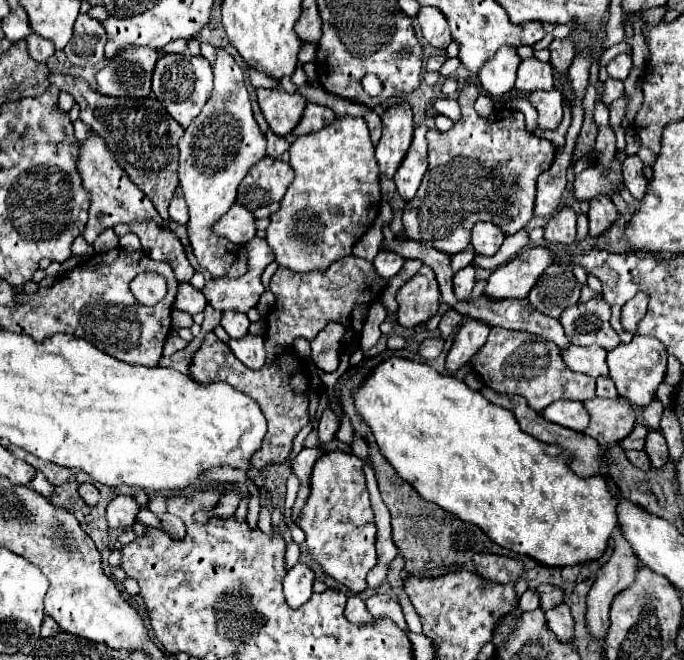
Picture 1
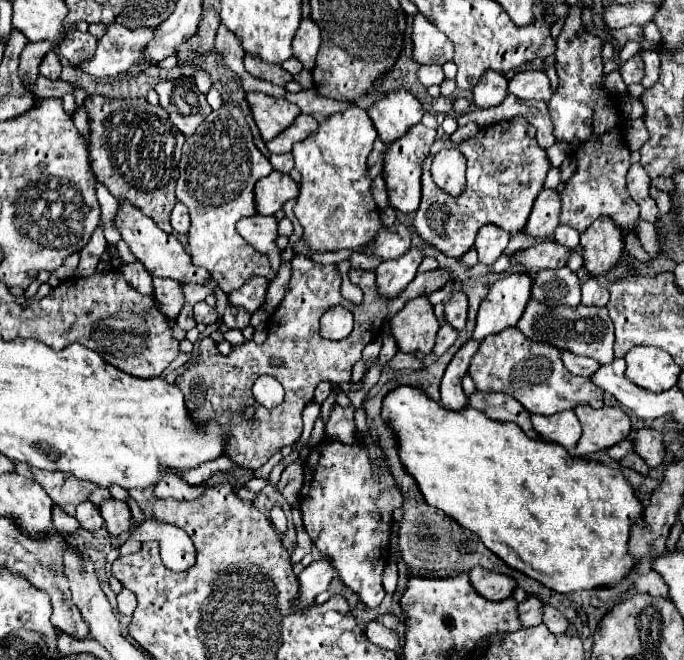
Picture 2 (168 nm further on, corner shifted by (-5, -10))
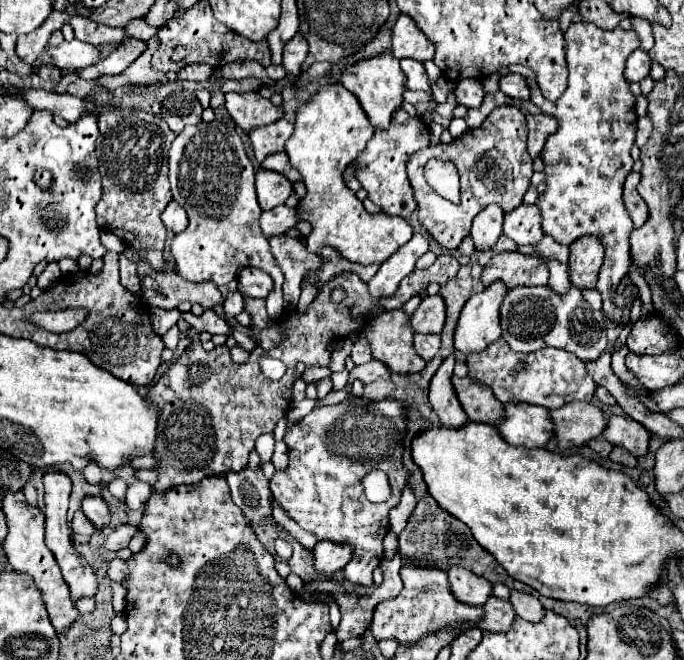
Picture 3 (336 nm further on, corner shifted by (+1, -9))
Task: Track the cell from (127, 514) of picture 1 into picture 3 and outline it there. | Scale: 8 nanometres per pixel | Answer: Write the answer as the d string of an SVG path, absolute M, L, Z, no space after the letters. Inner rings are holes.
M85 497L83 505L81 505L81 511L87 515L87 519L97 529L107 527L109 521L111 521L111 511L109 511L109 505L103 497Z

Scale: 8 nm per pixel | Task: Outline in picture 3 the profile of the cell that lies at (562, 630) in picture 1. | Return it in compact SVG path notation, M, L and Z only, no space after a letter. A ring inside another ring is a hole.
M511 591L511 599L509 599L515 607L515 613L531 623L541 621L541 617L545 617L545 607L541 605L541 601L533 595L527 593L519 593L519 591Z

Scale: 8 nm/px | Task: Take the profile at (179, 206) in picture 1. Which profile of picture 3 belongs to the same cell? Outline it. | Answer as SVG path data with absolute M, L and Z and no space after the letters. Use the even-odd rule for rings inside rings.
M171 201L167 205L167 209L163 211L161 219L163 219L165 227L169 231L173 231L173 233L179 233L179 231L183 231L187 227L187 213L185 213L185 209L177 201Z

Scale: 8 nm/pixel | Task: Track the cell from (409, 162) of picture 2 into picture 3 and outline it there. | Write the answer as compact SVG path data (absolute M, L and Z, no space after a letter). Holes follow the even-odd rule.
M401 109L393 115L391 127L385 131L377 129L375 135L369 139L365 151L355 159L357 179L361 181L363 189L369 193L369 199L375 205L379 205L385 213L397 215L397 217L409 217L417 209L405 165L415 151L429 145L427 141L429 135L431 133L427 131L427 125L423 121L419 121L417 117L411 117L407 111Z

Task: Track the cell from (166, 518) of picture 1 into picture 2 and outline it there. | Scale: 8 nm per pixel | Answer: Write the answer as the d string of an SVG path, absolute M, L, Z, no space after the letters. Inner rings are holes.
M149 518L131 530L129 540L159 540L161 560L173 572L185 572L195 564L193 542L177 526L167 526L161 522L153 522L153 518Z

